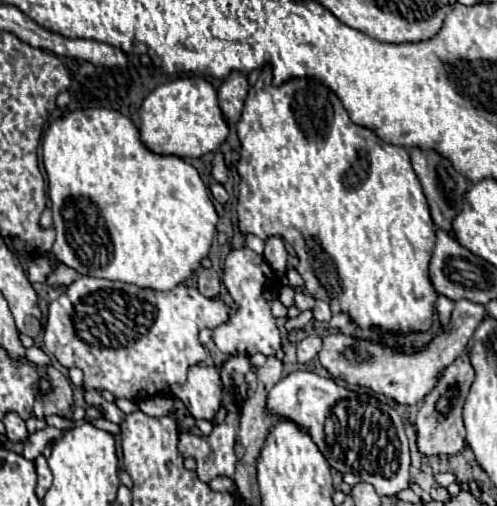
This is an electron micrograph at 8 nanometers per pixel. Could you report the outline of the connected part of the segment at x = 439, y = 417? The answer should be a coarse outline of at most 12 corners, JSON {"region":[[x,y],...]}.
{"region":[[445,368],[413,422],[423,456],[465,448],[461,410],[475,372]]}

